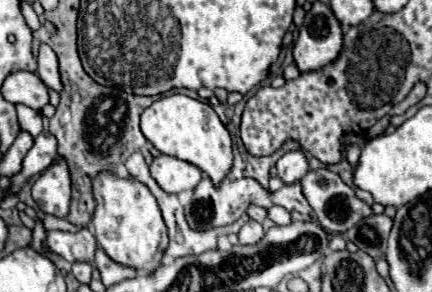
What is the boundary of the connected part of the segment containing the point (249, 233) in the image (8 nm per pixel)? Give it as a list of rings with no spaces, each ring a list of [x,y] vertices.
[[[249,220],[241,230],[239,230],[239,244],[257,244],[257,240],[261,240],[261,236],[265,234],[263,226],[255,220]]]

